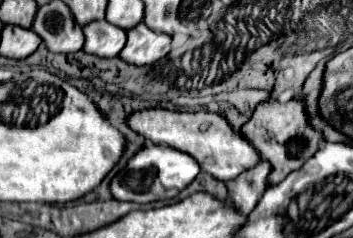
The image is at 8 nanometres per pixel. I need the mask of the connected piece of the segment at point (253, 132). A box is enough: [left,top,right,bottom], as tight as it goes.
[242,99,324,185]

